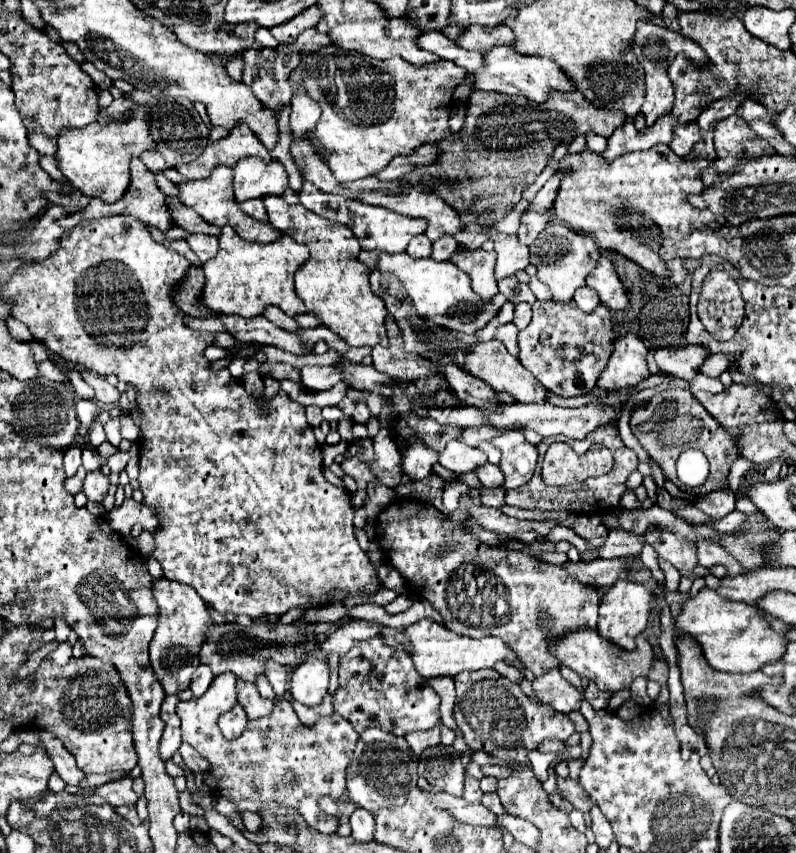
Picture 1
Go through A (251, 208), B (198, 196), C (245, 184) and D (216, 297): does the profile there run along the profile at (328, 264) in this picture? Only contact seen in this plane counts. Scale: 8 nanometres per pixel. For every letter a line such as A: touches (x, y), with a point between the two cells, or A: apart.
A: touches (265, 209)
B: touches (275, 228)
C: touches (270, 194)
D: touches (299, 267)

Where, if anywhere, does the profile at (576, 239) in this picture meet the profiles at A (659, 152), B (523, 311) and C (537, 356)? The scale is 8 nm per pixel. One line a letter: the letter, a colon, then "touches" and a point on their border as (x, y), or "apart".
A: touches (581, 232)
B: apart
C: touches (561, 303)

